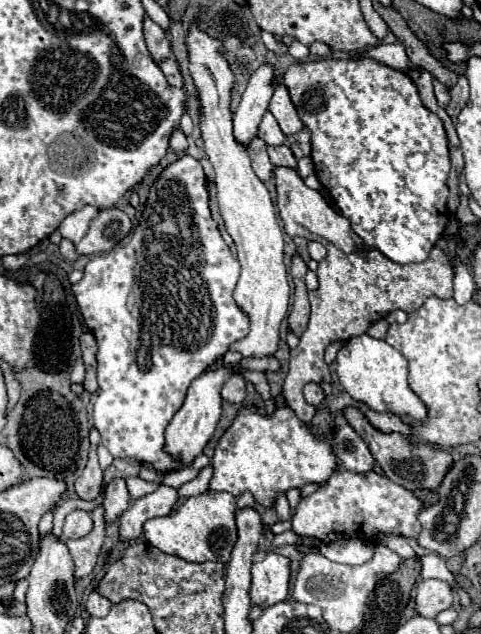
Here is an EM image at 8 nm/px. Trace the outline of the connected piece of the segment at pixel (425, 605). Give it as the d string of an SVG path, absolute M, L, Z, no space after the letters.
M421 579L417 583L415 595L417 611L423 617L437 617L443 609L449 609L453 603L453 589L449 583L439 579Z

